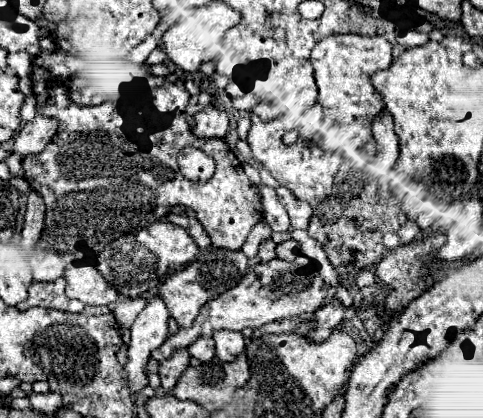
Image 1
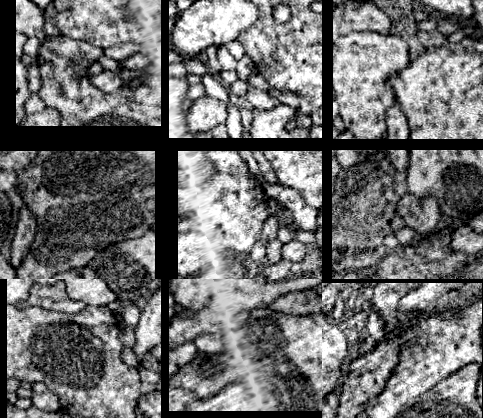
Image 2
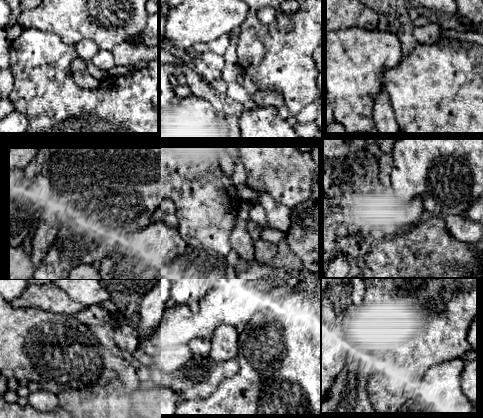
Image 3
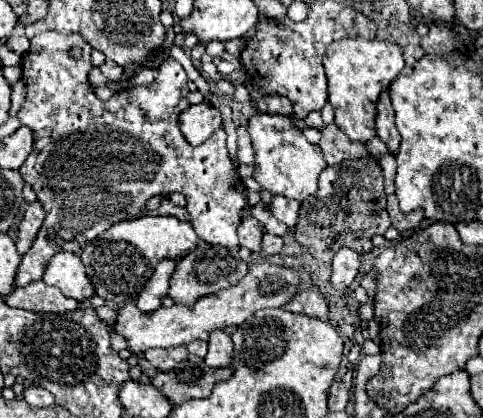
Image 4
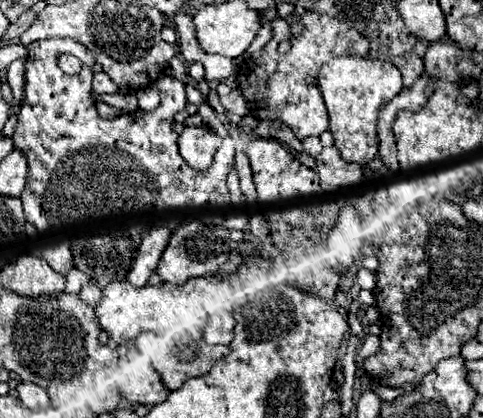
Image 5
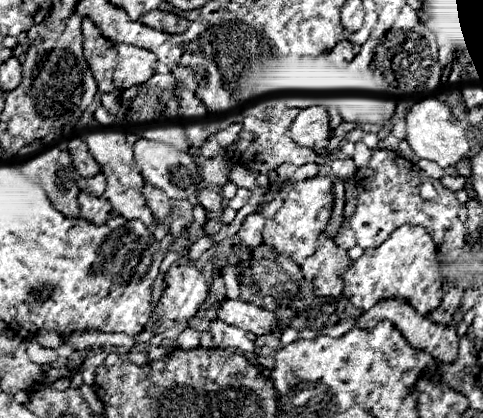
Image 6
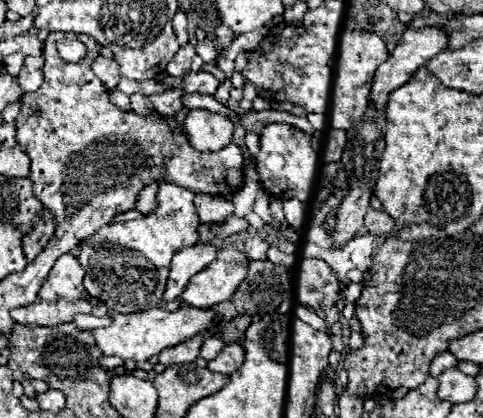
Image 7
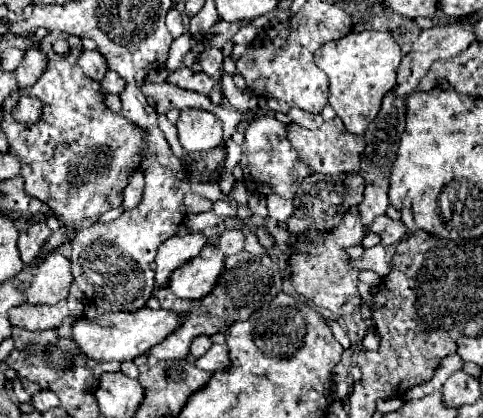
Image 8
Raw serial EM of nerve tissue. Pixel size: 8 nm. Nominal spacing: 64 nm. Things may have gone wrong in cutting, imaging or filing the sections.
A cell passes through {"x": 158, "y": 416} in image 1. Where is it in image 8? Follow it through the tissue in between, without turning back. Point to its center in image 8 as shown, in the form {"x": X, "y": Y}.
{"x": 119, "y": 398}

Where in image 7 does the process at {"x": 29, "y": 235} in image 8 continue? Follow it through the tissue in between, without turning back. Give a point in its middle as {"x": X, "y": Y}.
{"x": 33, "y": 242}

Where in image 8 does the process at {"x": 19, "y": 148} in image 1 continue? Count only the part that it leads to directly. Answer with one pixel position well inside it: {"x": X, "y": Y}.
{"x": 1, "y": 167}

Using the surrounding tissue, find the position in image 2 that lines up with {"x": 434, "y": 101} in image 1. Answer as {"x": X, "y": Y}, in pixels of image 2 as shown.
{"x": 448, "y": 100}

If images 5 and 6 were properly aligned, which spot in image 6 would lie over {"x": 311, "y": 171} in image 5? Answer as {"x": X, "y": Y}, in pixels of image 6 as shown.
{"x": 321, "y": 245}

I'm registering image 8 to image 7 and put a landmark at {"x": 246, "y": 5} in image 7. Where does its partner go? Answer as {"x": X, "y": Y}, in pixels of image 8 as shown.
{"x": 238, "y": 3}

